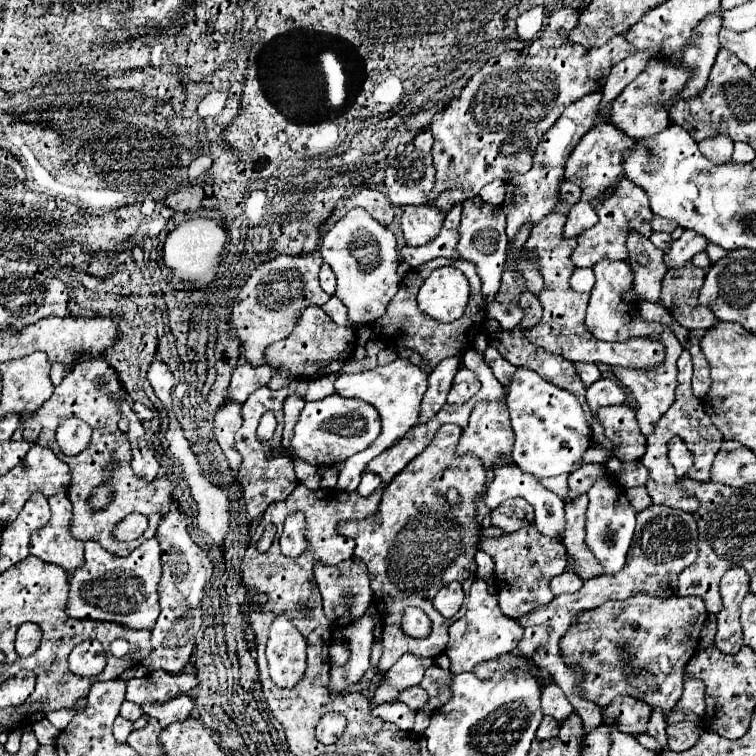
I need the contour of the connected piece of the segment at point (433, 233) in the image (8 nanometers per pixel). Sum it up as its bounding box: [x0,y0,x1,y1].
[400,206,445,247]

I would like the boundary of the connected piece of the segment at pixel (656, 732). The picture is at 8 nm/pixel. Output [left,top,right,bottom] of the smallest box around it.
[648,710,666,746]

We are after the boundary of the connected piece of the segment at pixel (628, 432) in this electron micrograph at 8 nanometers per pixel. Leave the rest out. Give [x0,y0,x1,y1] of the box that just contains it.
[598,406,646,460]

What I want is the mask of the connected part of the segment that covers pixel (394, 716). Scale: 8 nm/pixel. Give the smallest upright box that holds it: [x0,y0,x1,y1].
[372,702,414,730]

